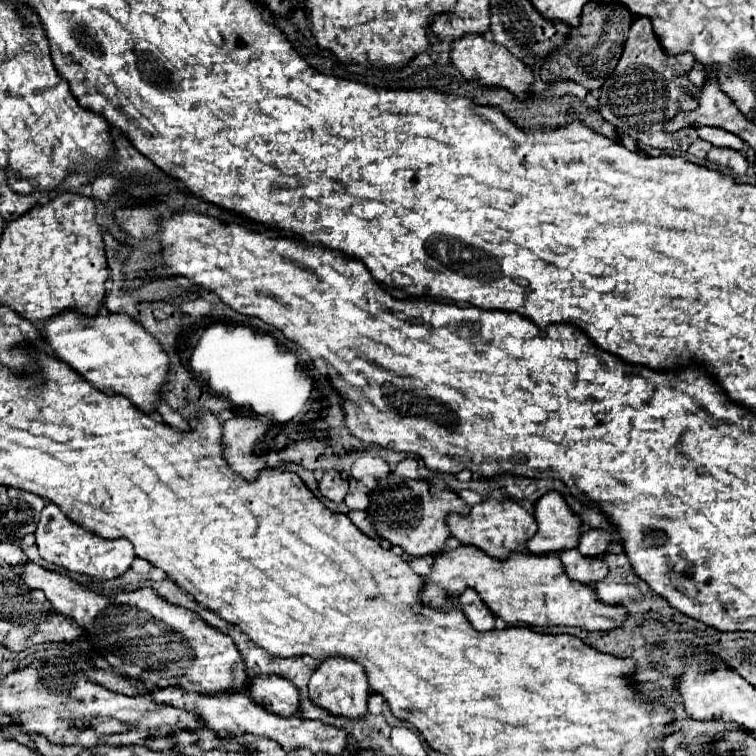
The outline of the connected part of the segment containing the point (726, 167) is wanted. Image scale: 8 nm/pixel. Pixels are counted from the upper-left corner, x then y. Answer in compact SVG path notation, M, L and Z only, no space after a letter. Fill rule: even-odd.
M712 148L708 152L708 162L716 164L724 172L732 172L734 176L742 176L748 168L748 162L742 156L742 152L728 150L728 148Z

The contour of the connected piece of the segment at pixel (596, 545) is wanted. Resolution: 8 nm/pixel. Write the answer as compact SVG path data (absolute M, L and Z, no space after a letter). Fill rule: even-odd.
M584 530L580 534L580 542L578 542L578 552L584 556L596 556L596 554L604 554L608 544L610 544L612 536L606 530Z

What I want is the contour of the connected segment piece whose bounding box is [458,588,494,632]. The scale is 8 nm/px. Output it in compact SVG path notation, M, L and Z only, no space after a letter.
M466 588L464 594L460 594L458 604L476 630L486 632L494 628L494 614L488 610L488 606L482 602L474 588Z

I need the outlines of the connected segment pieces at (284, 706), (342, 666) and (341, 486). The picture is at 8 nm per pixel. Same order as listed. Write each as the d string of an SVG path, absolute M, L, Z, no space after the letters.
M256 676L252 678L252 700L260 702L266 710L284 716L300 716L298 688L280 676Z
M334 656L334 658L324 658L318 668L310 676L310 698L324 710L338 714L338 716L348 716L348 718L362 718L366 710L366 700L368 700L368 680L366 672L356 660Z
M326 470L322 474L322 480L318 484L318 490L322 496L326 496L332 502L342 502L348 494L348 480L342 478L338 470Z

